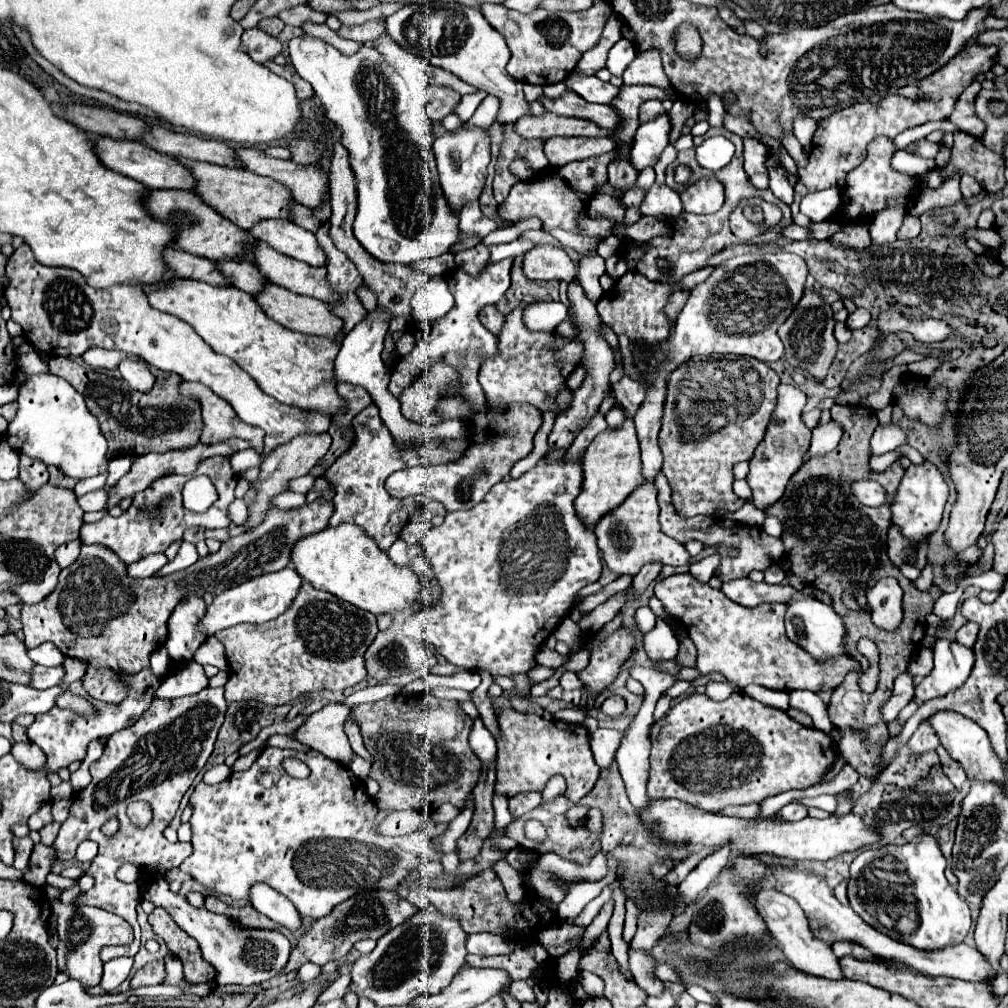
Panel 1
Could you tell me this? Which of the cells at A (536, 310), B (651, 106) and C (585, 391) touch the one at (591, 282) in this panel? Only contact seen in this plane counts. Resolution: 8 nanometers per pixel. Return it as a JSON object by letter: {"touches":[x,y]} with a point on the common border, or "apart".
{"A":"apart","B":"apart","C":{"touches":[585,293]}}

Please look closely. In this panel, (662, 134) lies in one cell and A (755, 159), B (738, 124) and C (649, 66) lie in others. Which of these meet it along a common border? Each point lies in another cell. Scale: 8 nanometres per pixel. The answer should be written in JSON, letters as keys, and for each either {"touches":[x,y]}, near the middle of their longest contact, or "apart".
{"A":"apart","B":"apart","C":"apart"}

